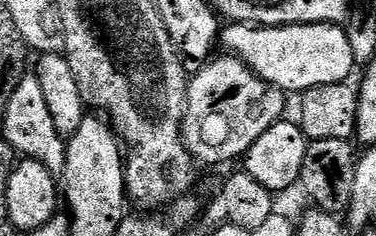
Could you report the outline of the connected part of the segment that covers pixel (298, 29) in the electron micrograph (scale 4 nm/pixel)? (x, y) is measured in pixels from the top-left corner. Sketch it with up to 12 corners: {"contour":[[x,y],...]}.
{"contour":[[233,23],[219,43],[286,93],[355,70],[336,23]]}

